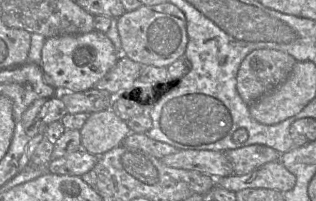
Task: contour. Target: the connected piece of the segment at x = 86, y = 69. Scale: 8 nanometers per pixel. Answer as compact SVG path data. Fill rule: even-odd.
M93 30L81 35L46 38L41 55L41 70L46 81L59 92L89 90L115 66L119 53L106 34Z

